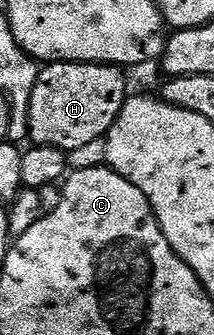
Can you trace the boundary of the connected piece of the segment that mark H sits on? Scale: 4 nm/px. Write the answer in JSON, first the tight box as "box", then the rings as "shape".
{"box":[27,63,127,153],"shape":[[[51,63],[42,66],[37,72],[35,89],[31,91],[27,112],[32,142],[38,147],[54,147],[68,153],[91,142],[104,140],[127,98],[125,75],[122,68],[114,67],[111,63]]]}

